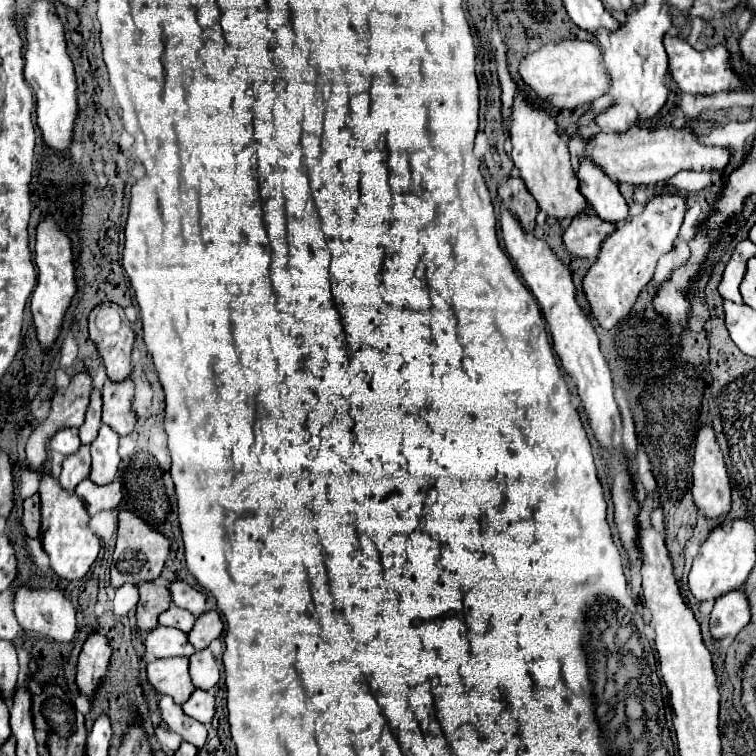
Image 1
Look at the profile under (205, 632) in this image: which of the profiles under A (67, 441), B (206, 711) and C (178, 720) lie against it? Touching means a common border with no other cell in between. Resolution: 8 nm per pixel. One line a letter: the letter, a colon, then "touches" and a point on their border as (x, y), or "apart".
A: apart
B: apart
C: apart

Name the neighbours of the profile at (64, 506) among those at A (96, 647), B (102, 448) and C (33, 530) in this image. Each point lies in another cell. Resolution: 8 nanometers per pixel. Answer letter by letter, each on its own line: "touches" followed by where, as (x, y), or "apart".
A: apart
B: apart
C: touches (40, 515)

